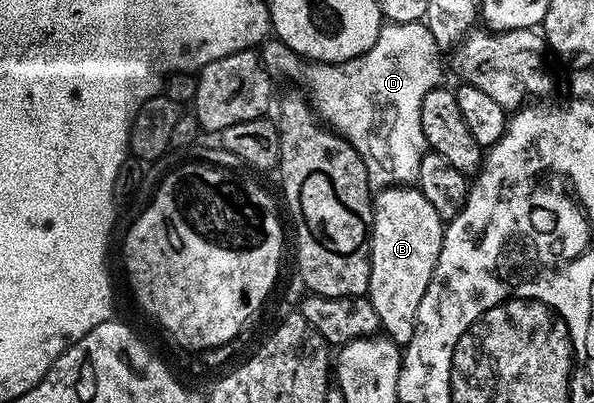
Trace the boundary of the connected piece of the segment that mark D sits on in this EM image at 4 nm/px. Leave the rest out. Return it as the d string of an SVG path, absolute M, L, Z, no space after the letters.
M413 21L399 25L383 24L377 43L368 51L364 51L364 55L347 61L309 65L277 39L267 40L261 46L260 56L263 65L271 74L283 73L284 76L306 85L305 92L314 112L357 151L368 171L370 184L375 190L387 189L389 185L408 185L417 182L420 163L428 151L424 127L420 123L422 100L424 95L428 95L428 91L443 84L441 57L444 57L444 53L439 49L432 31L425 23Z

